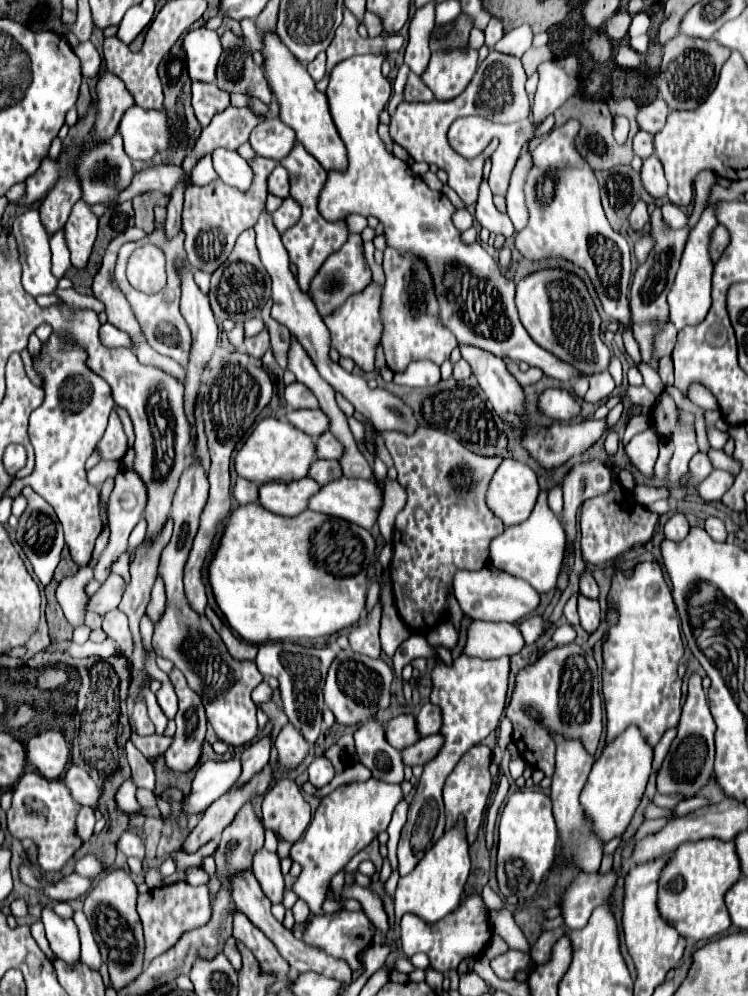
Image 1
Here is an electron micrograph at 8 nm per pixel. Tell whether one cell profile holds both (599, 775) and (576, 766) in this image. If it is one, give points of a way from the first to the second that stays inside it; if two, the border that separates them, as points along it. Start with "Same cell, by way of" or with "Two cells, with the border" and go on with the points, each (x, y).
Two cells, with the border (595, 761), (590, 770), (586, 785), (580, 794), (579, 801), (582, 811), (584, 811), (585, 819), (589, 823), (589, 831), (603, 845)

